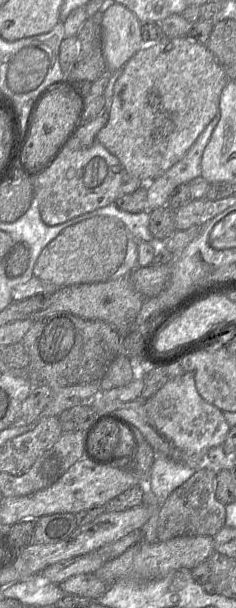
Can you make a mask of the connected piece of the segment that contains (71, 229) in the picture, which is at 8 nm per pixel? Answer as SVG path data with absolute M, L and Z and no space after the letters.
M94 216L88 218L86 220L80 221L76 224L68 226L64 230L62 230L53 240L51 240L41 251L35 266L34 266L34 276L38 279L54 284L57 287L66 287L70 285L79 285L79 284L88 284L88 283L97 283L103 282L110 278L115 277L116 275L129 275L129 274L120 274L122 271L122 263L124 262L124 258L126 255L127 245L129 240L132 238L132 235L126 228L125 224L120 221L119 219L112 217L112 216Z

